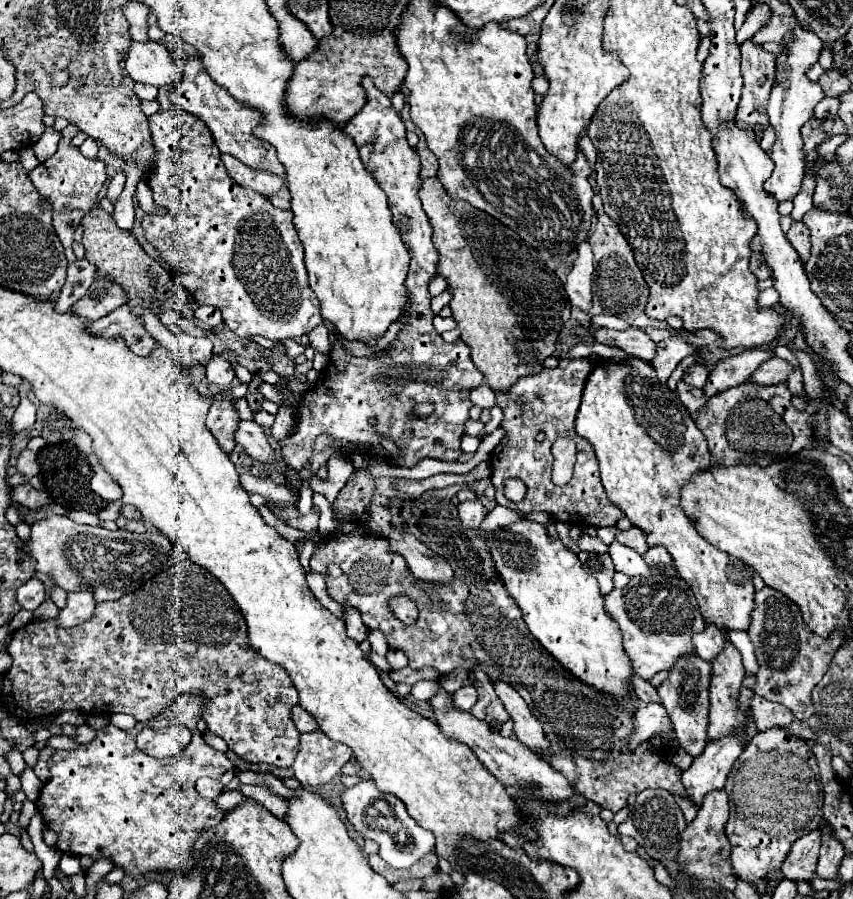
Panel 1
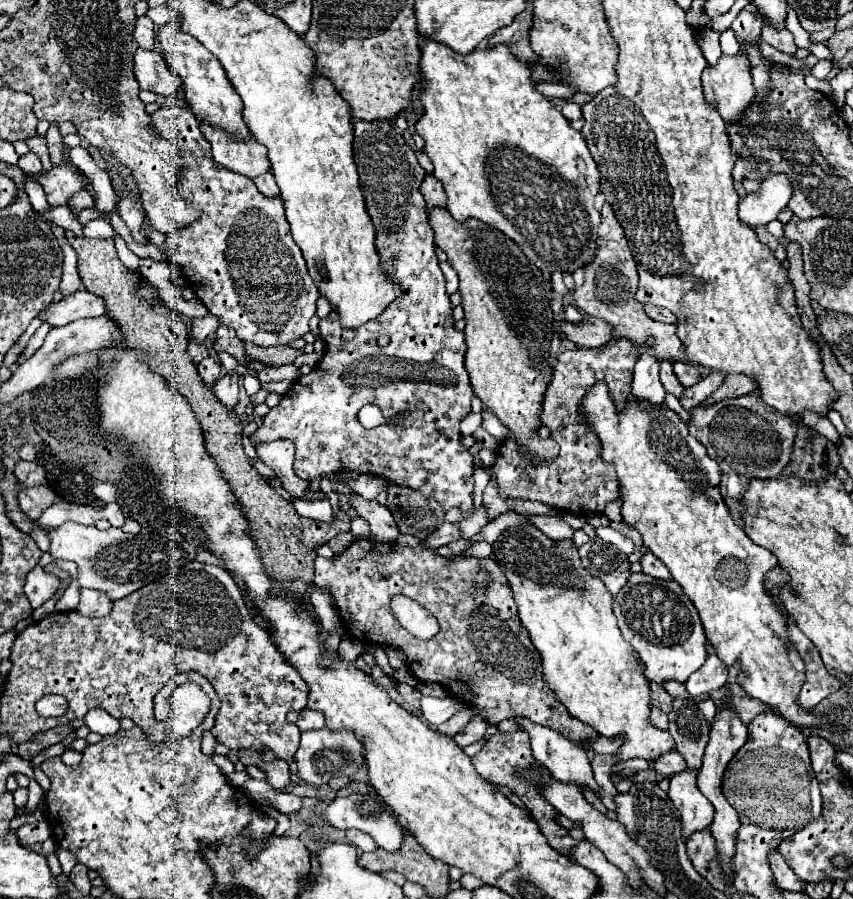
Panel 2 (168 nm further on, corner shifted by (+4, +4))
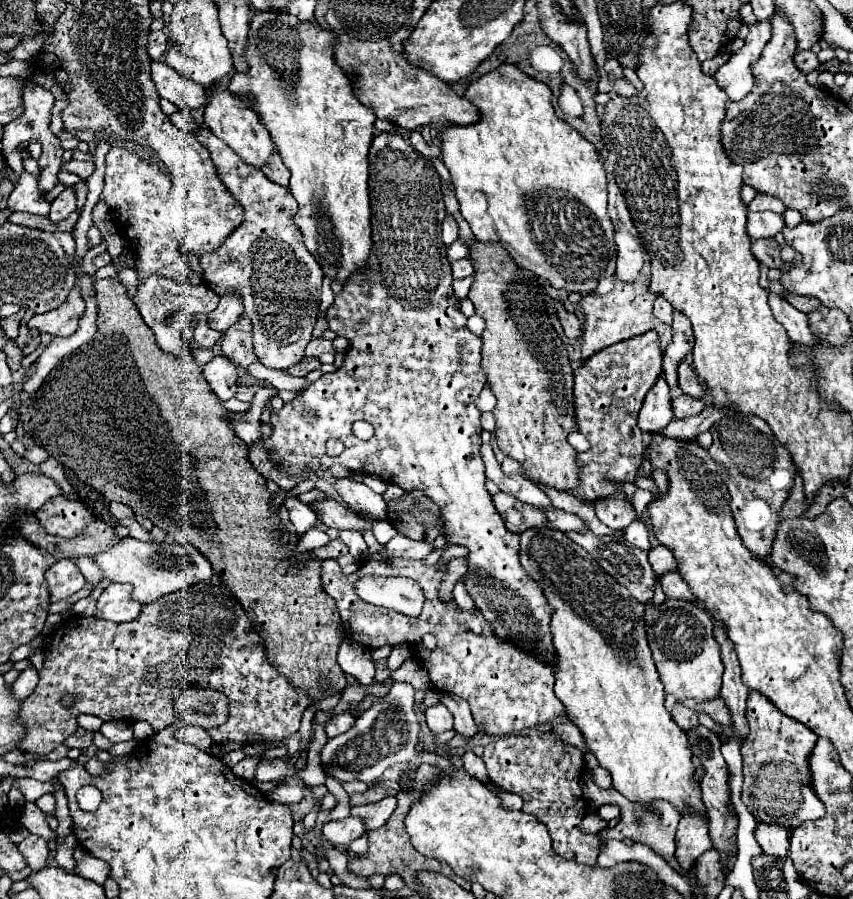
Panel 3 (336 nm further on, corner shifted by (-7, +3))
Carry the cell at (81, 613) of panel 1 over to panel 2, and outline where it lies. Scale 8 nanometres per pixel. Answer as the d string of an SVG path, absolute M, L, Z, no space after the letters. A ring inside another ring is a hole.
M81 589L77 611L85 617L103 617L111 611L111 601L105 597L105 593L99 593L95 589Z

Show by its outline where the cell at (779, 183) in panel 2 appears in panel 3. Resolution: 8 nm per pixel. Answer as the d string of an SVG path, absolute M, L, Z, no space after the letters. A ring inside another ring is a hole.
M748 212L748 236L752 240L774 238L784 228L784 216L774 212Z

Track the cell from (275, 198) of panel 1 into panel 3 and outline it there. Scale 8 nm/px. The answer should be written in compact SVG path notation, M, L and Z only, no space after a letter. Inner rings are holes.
M278 150L272 152L272 156L266 160L266 164L264 164L260 170L262 170L262 172L266 174L266 178L270 178L272 182L276 182L276 184L280 184L280 186L284 186L284 188L288 186L290 172L288 172L288 168L284 166L284 162L282 162Z

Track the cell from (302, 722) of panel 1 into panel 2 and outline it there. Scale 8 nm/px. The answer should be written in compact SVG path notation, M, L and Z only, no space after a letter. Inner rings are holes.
M301 709L299 711L299 717L295 721L295 725L301 729L301 731L309 731L309 729L323 729L325 727L325 721L323 721L323 713L319 711L311 711L311 709Z

